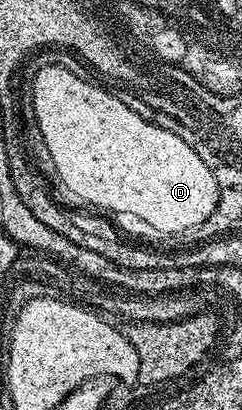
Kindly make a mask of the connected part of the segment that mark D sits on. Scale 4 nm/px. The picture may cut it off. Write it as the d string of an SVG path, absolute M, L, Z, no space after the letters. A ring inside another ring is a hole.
M42 65L42 68L35 73L34 119L38 122L38 131L42 134L42 143L46 146L51 161L54 162L54 171L58 174L59 181L76 198L83 199L84 202L91 203L94 207L103 207L104 210L115 211L118 215L131 215L134 219L143 219L148 226L155 227L162 235L178 235L181 231L193 232L208 218L212 209L216 209L219 193L216 177L212 177L212 169L208 169L208 165L204 165L204 161L200 161L196 149L192 149L184 141L180 141L180 137L176 137L176 133L168 133L168 129L160 129L148 121L144 121L144 117L140 117L140 113L132 113L132 109L128 109L128 105L124 105L124 101L118 100L111 94L104 93L103 90L97 88L97 85L89 84L88 81L82 80L66 68Z

